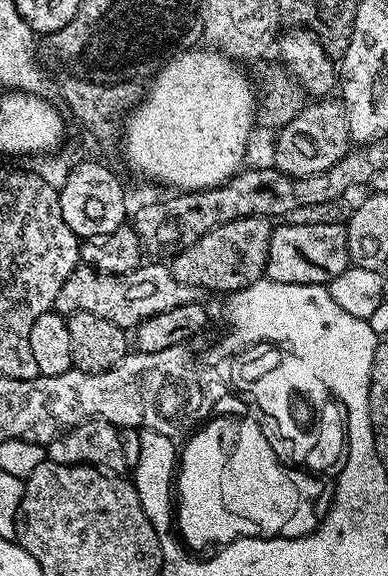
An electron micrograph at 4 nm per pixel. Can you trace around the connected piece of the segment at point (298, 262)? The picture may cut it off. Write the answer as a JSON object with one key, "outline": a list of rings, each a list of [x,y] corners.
{"outline":[[[282,222],[282,224],[273,229],[270,234],[270,241],[268,242],[268,262],[266,263],[265,279],[272,282],[288,282],[289,284],[324,284],[330,285],[336,278],[340,278],[340,274],[344,274],[346,268],[351,267],[350,255],[348,254],[348,238],[346,237],[345,223],[339,224],[286,224],[290,222]]]}

